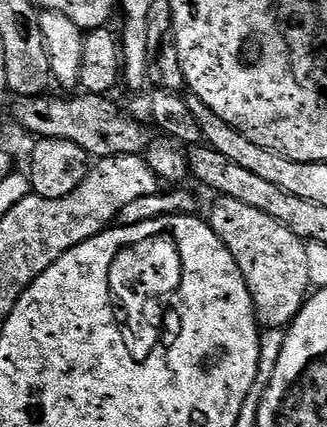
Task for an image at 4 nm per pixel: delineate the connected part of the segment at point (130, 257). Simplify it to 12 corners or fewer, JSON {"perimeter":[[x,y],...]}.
{"perimeter":[[169,236],[118,253],[110,292],[131,354],[150,353],[181,284]]}

